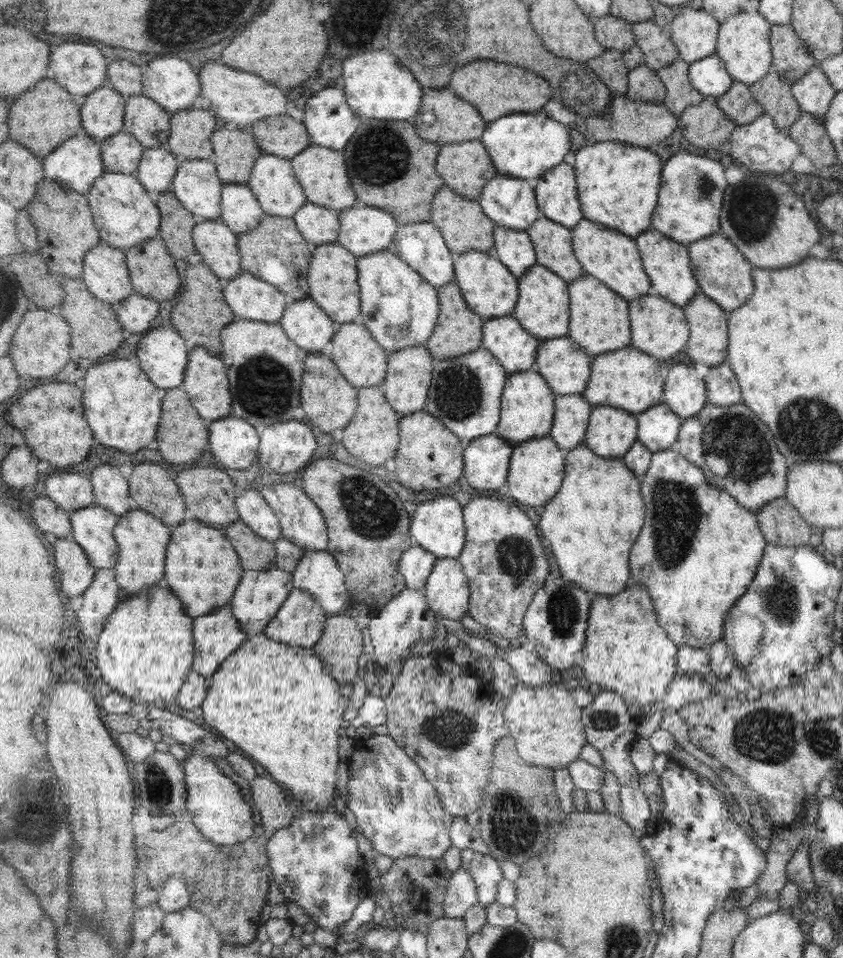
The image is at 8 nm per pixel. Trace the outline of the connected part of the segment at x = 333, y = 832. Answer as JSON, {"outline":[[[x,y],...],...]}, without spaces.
{"outline":[[[299,812],[293,824],[277,830],[268,840],[268,855],[272,863],[274,880],[285,898],[301,907],[318,927],[337,936],[337,929],[353,918],[362,901],[370,897],[371,882],[363,872],[363,856],[357,848],[357,837],[345,816],[335,812]]]}

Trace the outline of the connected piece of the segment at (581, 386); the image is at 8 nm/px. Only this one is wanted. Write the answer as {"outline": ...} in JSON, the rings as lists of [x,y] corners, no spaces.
{"outline":[[[571,337],[543,340],[535,369],[544,375],[558,395],[581,395],[592,376],[592,356]]]}

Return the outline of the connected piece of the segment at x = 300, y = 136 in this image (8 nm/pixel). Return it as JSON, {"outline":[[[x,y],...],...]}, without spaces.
{"outline":[[[268,116],[252,125],[263,152],[292,159],[312,144],[311,135],[304,121],[294,120],[291,116]]]}

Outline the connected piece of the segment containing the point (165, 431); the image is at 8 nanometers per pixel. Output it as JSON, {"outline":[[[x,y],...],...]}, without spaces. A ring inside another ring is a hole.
{"outline":[[[181,387],[166,389],[163,404],[159,450],[165,456],[165,460],[175,462],[175,464],[185,464],[185,462],[193,462],[193,460],[201,458],[209,446],[209,432],[207,432],[205,420],[193,407],[190,396]]]}

